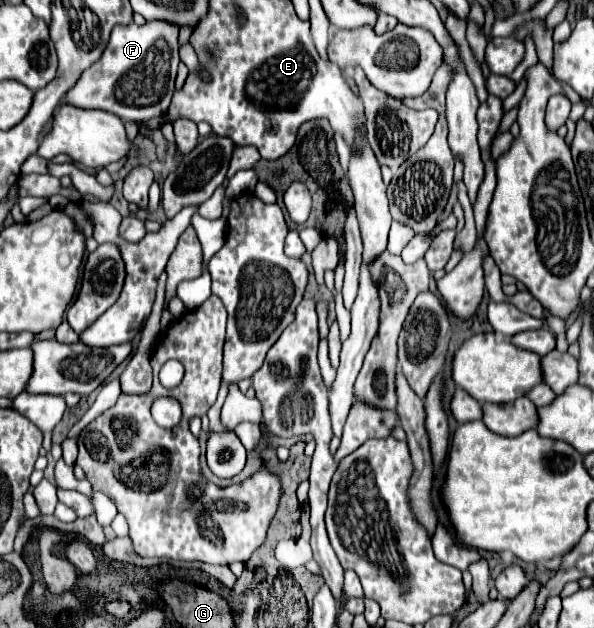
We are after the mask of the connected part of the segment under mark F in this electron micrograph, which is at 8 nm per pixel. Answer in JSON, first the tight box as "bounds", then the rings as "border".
{"bounds":[60,22,180,122],"border":[[[132,22],[128,26],[116,26],[102,58],[84,70],[80,82],[68,90],[60,104],[68,102],[80,108],[100,108],[134,122],[162,118],[172,102],[180,64],[178,32],[180,26],[172,26],[172,22],[146,22],[144,26]]]}

